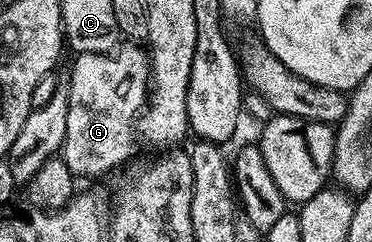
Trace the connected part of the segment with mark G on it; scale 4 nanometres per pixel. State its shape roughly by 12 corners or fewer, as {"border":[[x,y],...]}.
{"border":[[129,42],[69,72],[61,159],[103,176],[133,152],[151,60]]}

